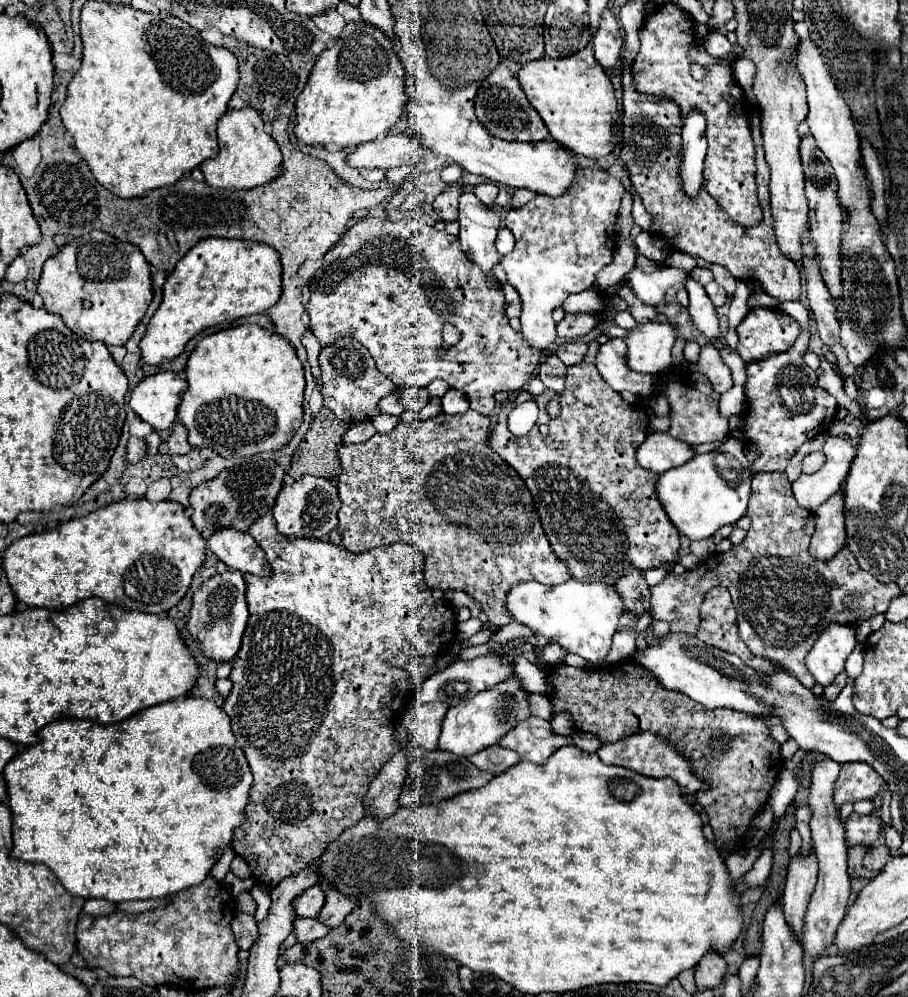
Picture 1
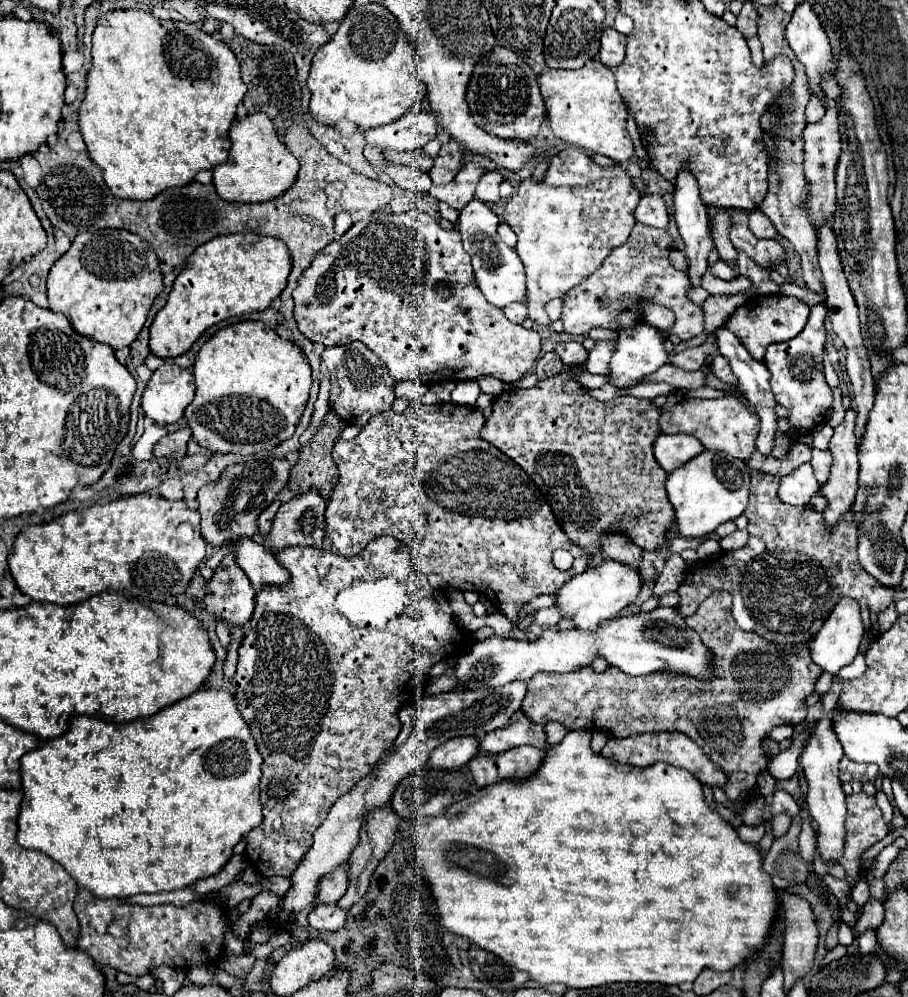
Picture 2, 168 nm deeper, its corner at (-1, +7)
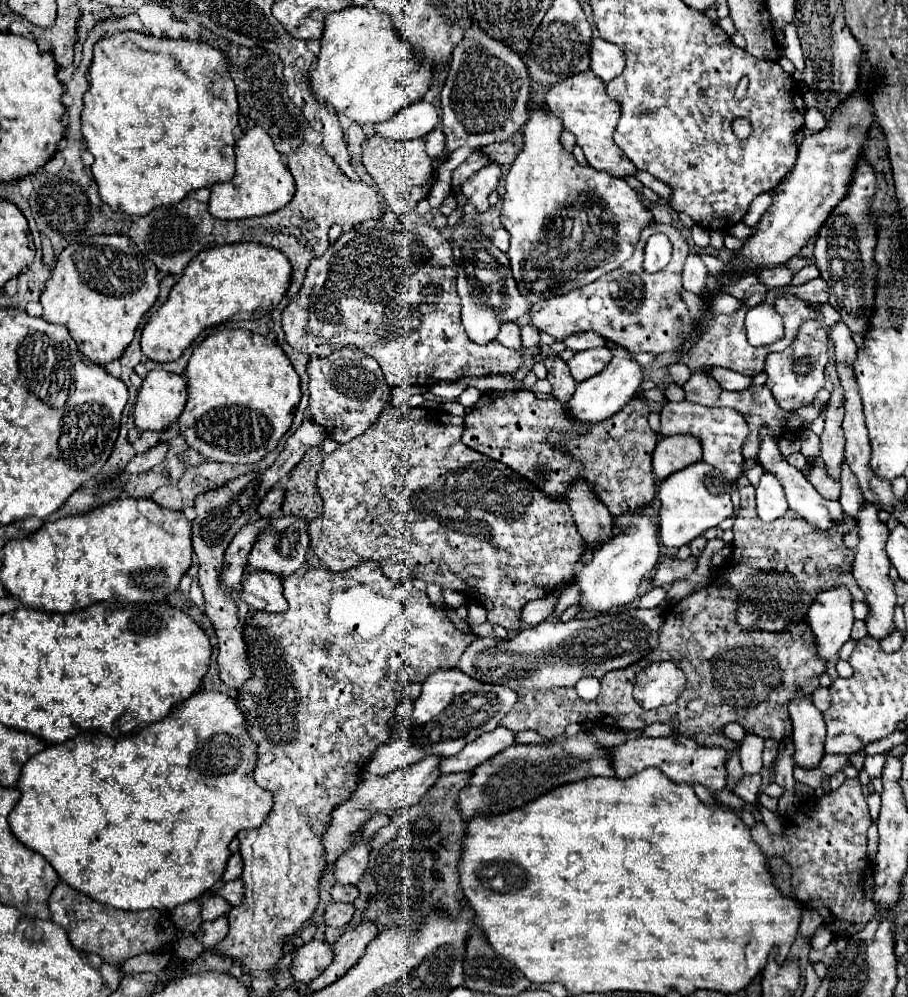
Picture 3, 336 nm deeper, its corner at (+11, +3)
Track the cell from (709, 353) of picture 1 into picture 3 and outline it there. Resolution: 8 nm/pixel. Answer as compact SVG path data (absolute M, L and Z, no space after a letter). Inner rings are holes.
M711 369L711 375L725 391L743 391L751 385L751 377L745 377L731 369Z

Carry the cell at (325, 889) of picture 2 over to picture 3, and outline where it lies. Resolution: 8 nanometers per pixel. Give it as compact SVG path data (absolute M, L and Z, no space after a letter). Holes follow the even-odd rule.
M369 841L353 845L349 853L343 853L337 859L337 865L333 871L335 883L337 885L357 885L363 871L367 869L367 857L369 857Z

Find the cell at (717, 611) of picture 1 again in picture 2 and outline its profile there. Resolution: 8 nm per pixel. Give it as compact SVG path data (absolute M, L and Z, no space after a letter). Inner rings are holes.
M715 591L715 593L711 593L711 595L699 605L699 609L695 611L695 615L691 615L691 617L685 619L685 623L687 623L689 627L693 627L693 631L699 633L703 645L707 645L707 649L711 651L711 655L717 657L717 679L713 679L713 681L721 681L721 689L717 689L717 693L721 693L721 699L709 697L709 693L705 693L705 689L697 689L697 693L691 693L689 697L685 697L685 689L681 689L681 685L677 685L677 681L681 681L681 675L686 674L658 672L653 673L653 675L641 675L641 677L629 677L629 675L627 675L627 681L625 681L625 673L621 673L618 667L609 666L603 673L595 673L595 671L589 667L589 669L579 669L577 673L537 673L533 679L529 679L529 681L527 681L527 695L525 695L523 705L521 705L525 717L529 717L529 721L539 723L539 725L545 725L547 721L557 721L557 723L565 725L567 729L607 729L609 733L613 733L613 737L631 737L631 735L647 733L647 731L651 731L651 733L653 733L653 731L681 731L681 733L685 733L689 739L693 739L693 741L709 755L709 759L711 759L713 763L717 763L717 765L723 767L723 771L725 771L725 775L727 775L727 783L725 783L723 789L725 789L725 793L727 793L729 799L739 799L741 793L753 791L755 785L757 785L757 773L759 773L761 769L767 767L767 755L765 755L763 749L761 749L761 741L763 741L763 739L769 735L769 731L771 731L773 727L777 727L777 725L797 725L797 723L803 723L803 721L805 721L805 717L807 717L805 699L815 691L815 683L817 683L819 675L823 673L823 669L821 669L819 665L813 663L811 653L809 653L809 643L801 643L801 645L779 645L779 643L775 643L775 645L773 645L771 641L763 639L763 637L757 635L757 633L747 633L747 631L743 631L743 629L735 623L733 615L731 615L731 595L729 595L727 591Z

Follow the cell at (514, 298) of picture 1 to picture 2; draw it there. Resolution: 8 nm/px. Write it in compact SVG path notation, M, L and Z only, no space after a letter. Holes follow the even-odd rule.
M509 305L505 307L505 317L517 325L521 325L527 319L527 305Z

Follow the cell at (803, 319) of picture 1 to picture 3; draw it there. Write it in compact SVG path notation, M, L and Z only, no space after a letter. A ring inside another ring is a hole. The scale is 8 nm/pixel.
M805 321L797 337L793 339L793 345L789 345L781 353L769 353L769 357L765 359L767 387L771 389L775 401L783 411L797 411L799 407L813 403L817 391L823 387L823 369L829 361L827 349L829 339L823 325L819 325L819 321Z

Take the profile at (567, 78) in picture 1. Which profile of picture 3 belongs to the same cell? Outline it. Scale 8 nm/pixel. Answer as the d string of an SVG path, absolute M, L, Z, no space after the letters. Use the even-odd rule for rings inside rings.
M591 71L577 73L565 81L559 81L553 85L543 99L545 111L553 113L557 119L561 119L565 131L571 131L577 139L577 145L583 149L587 161L593 169L607 171L615 177L627 177L635 175L635 165L625 157L625 153L615 145L613 131L617 127L619 119L619 105L611 101L605 93L605 83Z

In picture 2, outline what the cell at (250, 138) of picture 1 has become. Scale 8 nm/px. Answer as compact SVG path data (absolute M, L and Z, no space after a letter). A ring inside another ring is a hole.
M265 113L247 115L233 123L231 129L231 155L227 163L213 169L213 185L223 201L229 203L263 203L281 197L297 179L299 161L293 153L279 141L273 121Z

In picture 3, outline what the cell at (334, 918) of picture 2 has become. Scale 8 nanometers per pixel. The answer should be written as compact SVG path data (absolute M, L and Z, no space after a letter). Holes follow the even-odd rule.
M329 903L321 915L323 923L329 927L343 927L351 921L355 907L349 903Z

